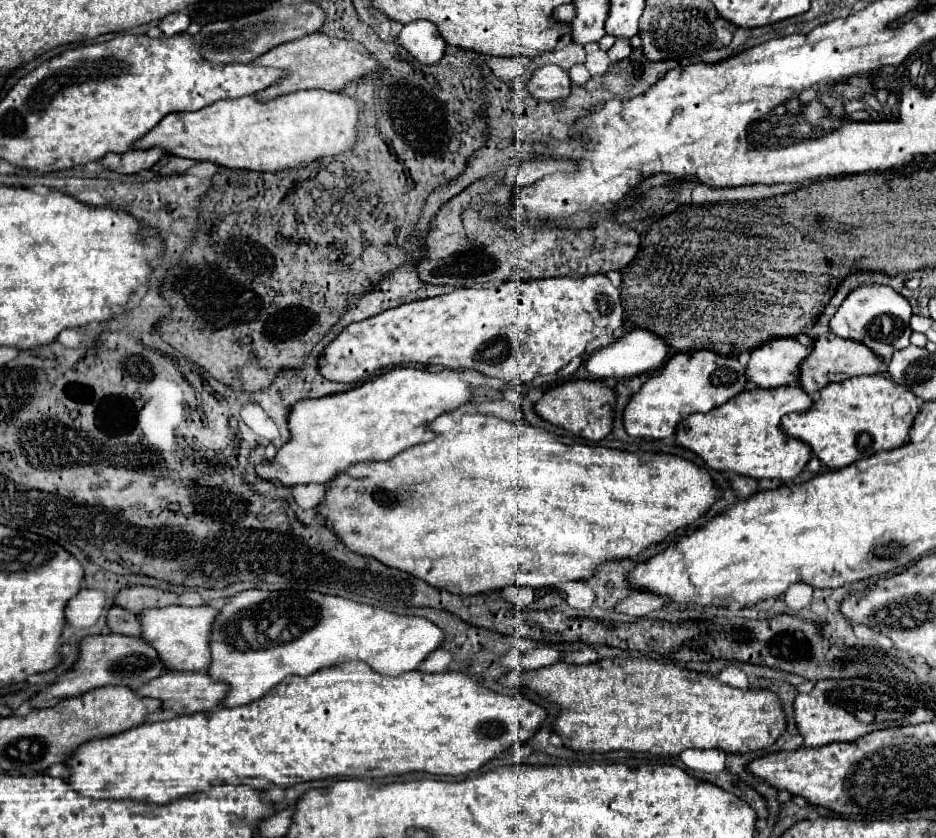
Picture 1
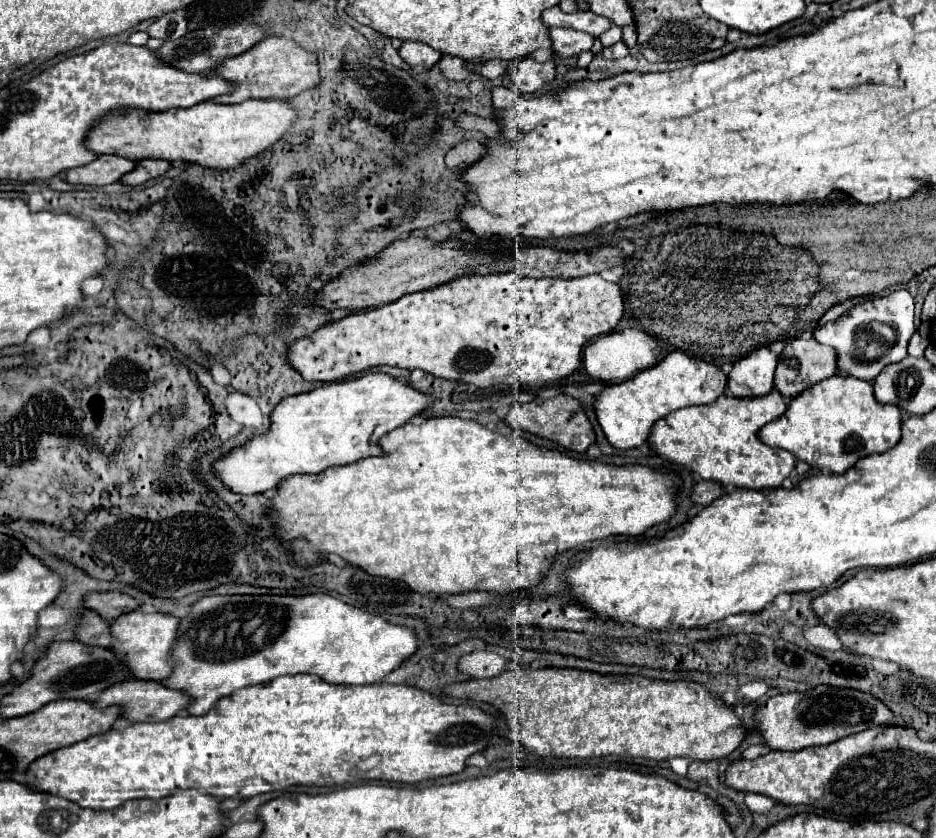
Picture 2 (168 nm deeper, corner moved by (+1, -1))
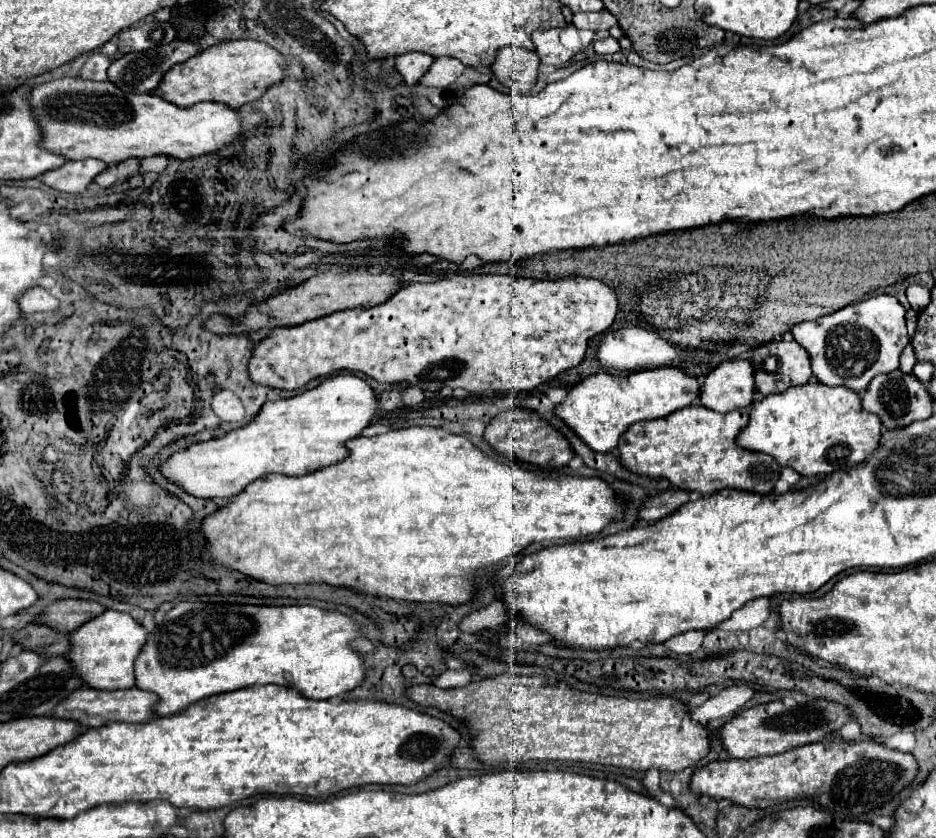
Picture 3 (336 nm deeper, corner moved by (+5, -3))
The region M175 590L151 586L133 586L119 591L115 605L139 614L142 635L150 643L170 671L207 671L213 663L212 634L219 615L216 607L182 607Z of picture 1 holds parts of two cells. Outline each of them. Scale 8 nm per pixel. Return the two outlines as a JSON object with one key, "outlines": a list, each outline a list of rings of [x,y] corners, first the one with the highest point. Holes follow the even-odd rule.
{"outlines":[[[[133,586],[119,591],[115,605],[139,614],[151,608],[169,607],[179,603],[180,595],[175,590],[162,590],[151,586]]],[[[175,604],[151,608],[139,613],[143,629],[141,637],[158,651],[170,671],[207,671],[213,663],[212,634],[218,615],[218,609],[210,605],[182,607]]]]}

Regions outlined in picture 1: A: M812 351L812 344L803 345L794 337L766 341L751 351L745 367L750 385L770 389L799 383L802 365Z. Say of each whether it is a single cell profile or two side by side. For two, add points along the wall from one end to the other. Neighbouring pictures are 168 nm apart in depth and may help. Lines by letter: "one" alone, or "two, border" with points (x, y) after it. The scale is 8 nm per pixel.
A: one

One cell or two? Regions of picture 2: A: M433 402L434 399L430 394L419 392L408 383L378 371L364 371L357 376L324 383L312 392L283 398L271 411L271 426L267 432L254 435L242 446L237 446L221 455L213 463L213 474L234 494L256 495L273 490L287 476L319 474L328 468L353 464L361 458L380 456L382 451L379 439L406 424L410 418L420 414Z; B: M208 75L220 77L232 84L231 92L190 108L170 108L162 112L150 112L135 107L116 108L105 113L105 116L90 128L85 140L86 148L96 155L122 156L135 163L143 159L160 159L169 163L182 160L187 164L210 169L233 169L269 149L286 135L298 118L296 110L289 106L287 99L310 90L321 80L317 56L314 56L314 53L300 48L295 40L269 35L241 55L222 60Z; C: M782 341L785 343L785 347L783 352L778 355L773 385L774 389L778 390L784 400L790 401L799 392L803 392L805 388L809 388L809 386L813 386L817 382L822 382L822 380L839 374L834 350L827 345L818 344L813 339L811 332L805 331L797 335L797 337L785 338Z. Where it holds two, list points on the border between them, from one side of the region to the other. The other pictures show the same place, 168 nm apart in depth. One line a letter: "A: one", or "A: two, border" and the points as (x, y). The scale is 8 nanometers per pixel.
A: one
B: two, border (286, 100), (284, 98), (250, 98), (236, 103), (223, 104), (211, 102)
C: one

